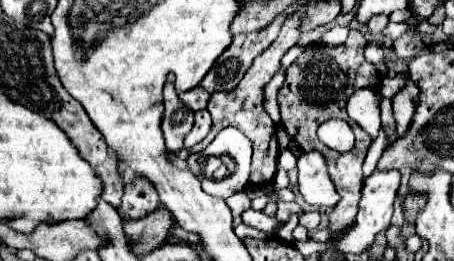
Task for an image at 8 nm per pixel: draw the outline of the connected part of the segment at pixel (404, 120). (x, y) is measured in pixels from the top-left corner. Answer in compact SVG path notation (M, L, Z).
M406 82L404 88L392 100L392 110L394 110L396 128L398 128L400 136L404 136L410 126L416 102L418 102L418 86L414 82Z

